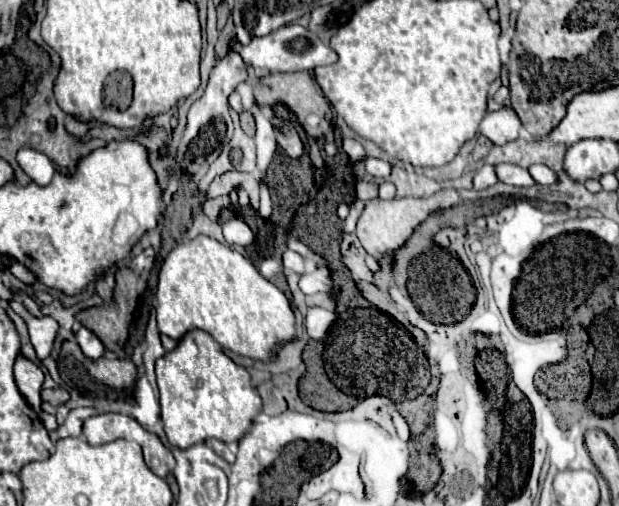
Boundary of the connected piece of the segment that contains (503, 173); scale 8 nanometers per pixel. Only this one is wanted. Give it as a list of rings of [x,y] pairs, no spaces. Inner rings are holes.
[[[497,164],[497,176],[505,184],[513,186],[535,186],[535,180],[531,178],[527,168],[515,166],[515,164]]]

